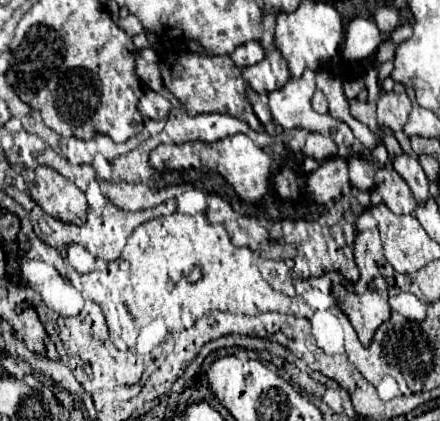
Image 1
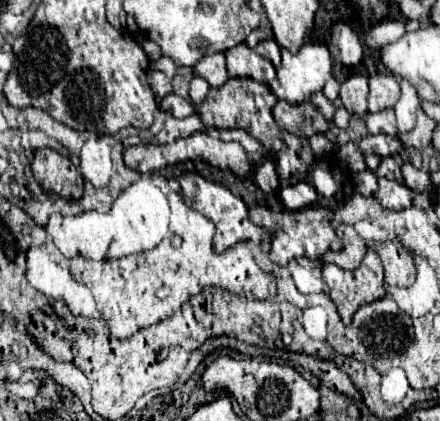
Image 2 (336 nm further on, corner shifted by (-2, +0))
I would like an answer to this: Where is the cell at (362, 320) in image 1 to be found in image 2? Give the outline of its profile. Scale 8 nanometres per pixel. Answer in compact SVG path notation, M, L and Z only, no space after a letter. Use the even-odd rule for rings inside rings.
M367 248L357 270L351 272L335 264L323 264L323 276L343 324L349 324L353 312L357 312L361 304L369 304L385 296L383 266L379 256L371 248Z

